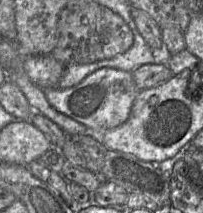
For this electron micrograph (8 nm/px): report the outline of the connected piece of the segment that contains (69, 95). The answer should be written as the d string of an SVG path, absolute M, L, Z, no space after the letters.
M107 67L89 74L73 87L43 90L47 101L56 111L86 126L92 132L112 129L123 124L128 119L133 102L139 93L131 72Z

